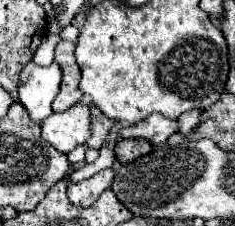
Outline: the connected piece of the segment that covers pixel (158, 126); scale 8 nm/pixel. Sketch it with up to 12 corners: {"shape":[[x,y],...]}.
{"shape":[[153,113],[123,127],[119,139],[145,139],[157,147],[177,131],[177,121]]}

